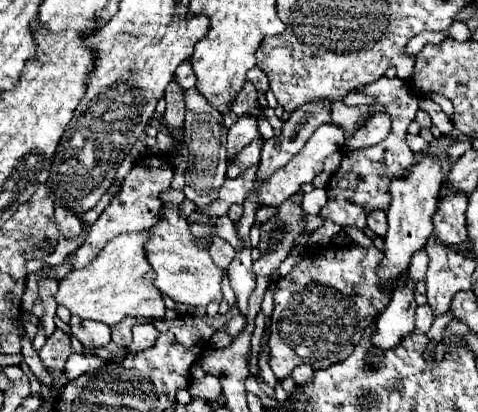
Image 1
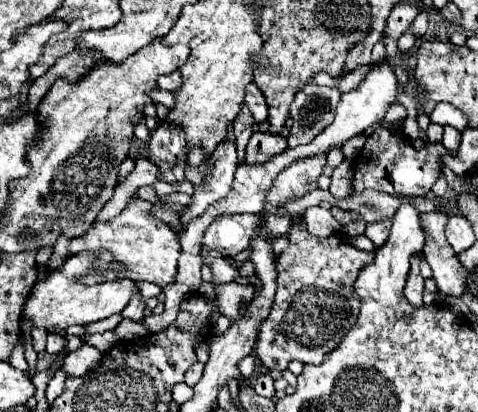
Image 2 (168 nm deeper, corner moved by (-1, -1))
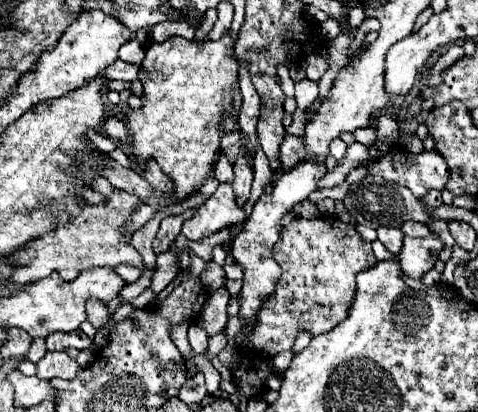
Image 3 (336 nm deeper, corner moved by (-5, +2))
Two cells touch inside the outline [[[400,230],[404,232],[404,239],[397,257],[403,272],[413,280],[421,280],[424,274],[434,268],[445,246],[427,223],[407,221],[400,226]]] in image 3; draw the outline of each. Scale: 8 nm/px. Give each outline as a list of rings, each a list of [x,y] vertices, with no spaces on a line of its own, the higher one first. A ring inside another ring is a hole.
[[[415,221],[404,222],[400,226],[401,232],[404,232],[404,237],[429,237],[434,235],[427,223],[417,223]]]
[[[404,237],[398,260],[401,261],[403,272],[413,280],[421,280],[431,268],[434,268],[440,252],[444,249],[441,239],[429,237]]]

